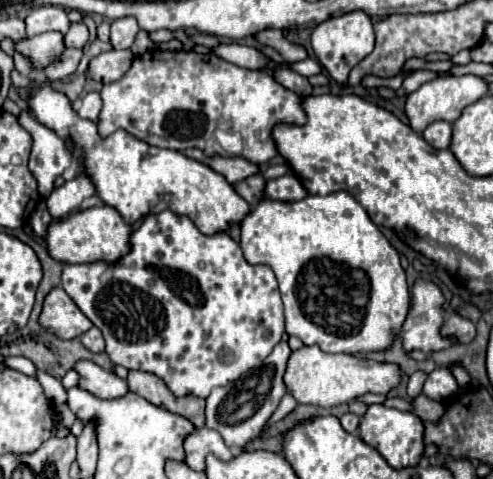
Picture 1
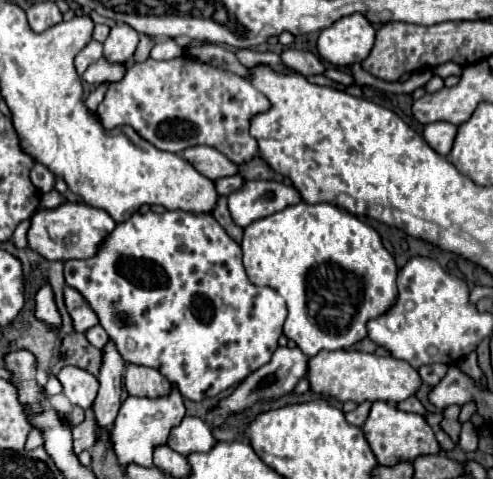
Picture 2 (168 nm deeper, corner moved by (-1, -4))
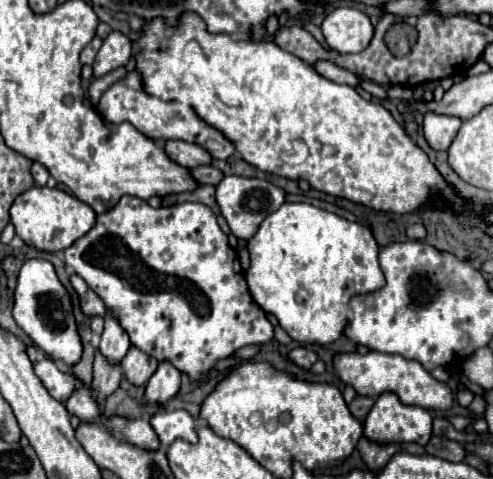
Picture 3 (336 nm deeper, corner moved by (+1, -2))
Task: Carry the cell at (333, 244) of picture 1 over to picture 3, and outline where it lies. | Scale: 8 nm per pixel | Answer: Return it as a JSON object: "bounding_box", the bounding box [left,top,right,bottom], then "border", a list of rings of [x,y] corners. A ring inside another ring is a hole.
{"bounding_box":[245,202,385,346],"border":[[[285,202],[279,210],[269,214],[261,222],[257,234],[247,242],[247,250],[251,266],[245,272],[245,280],[253,300],[264,311],[271,312],[281,328],[299,344],[323,346],[339,340],[345,334],[345,324],[349,324],[349,300],[361,296],[361,292],[375,292],[385,286],[385,276],[377,260],[379,244],[373,234],[361,224],[307,202]]]}

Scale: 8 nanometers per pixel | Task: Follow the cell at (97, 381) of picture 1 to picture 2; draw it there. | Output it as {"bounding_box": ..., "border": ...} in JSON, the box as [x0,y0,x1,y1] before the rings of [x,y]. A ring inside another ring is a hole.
{"bounding_box":[57,366,99,410],"border":[[[63,366],[57,378],[63,386],[63,394],[69,398],[71,404],[81,406],[83,410],[93,404],[99,390],[99,380],[87,374],[87,370],[79,370],[77,366]]]}

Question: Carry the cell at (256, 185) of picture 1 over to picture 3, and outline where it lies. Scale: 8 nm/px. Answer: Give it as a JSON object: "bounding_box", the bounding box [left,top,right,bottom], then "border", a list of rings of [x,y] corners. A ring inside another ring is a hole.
{"bounding_box":[191,166,223,186],"border":[[[199,166],[199,168],[193,168],[191,174],[195,176],[195,180],[199,184],[213,184],[217,186],[221,180],[223,180],[223,172],[219,168],[213,168],[213,166]]]}

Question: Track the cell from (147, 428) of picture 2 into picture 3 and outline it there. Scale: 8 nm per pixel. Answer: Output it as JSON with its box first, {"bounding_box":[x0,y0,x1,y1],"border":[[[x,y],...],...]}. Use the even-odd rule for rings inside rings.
{"bounding_box":[145,362,181,404],"border":[[[161,362],[157,372],[151,376],[151,380],[145,386],[145,402],[167,404],[177,396],[179,384],[181,384],[181,372],[173,364]]]}

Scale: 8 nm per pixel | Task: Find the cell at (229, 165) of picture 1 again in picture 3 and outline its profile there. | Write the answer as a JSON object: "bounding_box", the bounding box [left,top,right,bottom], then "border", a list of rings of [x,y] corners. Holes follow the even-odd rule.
{"bounding_box":[165,140,211,168],"border":[[[169,140],[165,142],[165,152],[171,160],[175,160],[181,166],[187,168],[197,168],[197,166],[211,166],[211,156],[201,148],[199,144],[189,144],[183,140]]]}

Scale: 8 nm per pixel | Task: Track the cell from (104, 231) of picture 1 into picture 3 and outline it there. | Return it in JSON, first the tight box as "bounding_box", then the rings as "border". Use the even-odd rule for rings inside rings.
{"bounding_box":[11,186,97,252],"border":[[[33,186],[11,206],[11,224],[15,226],[17,236],[25,244],[35,244],[35,248],[43,252],[59,252],[69,248],[69,244],[75,244],[85,232],[89,232],[89,228],[93,228],[95,222],[97,214],[89,204],[75,198],[73,194],[47,186]]]}

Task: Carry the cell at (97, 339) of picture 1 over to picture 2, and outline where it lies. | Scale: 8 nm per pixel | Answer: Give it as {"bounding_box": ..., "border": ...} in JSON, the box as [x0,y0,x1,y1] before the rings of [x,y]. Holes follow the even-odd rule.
{"bounding_box":[87,324,109,348],"border":[[[97,324],[97,326],[93,326],[91,330],[87,330],[87,340],[89,340],[95,348],[103,348],[103,346],[107,344],[109,336],[107,336],[107,332],[103,330],[103,326]]]}

